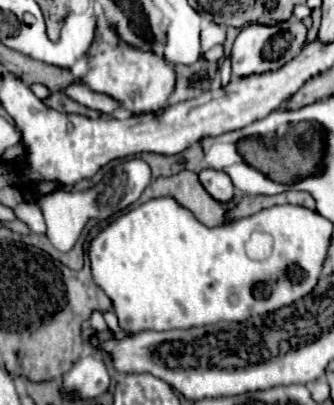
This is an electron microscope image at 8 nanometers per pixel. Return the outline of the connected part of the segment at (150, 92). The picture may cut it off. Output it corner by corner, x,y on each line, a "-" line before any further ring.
102,43
94,53
90,53
90,71
82,81
92,91
110,95
120,103
120,107
130,109
132,113
160,113
174,91
176,73
172,65
164,59
156,59
150,51
140,51
130,45

